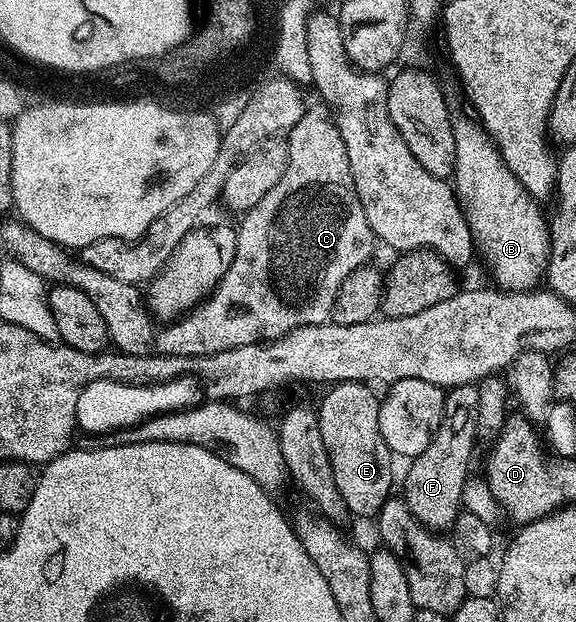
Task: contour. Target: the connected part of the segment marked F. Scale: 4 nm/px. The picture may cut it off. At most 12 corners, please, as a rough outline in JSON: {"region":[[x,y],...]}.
{"region":[[479,390],[445,392],[439,426],[408,461],[403,499],[452,529],[471,474]]}

